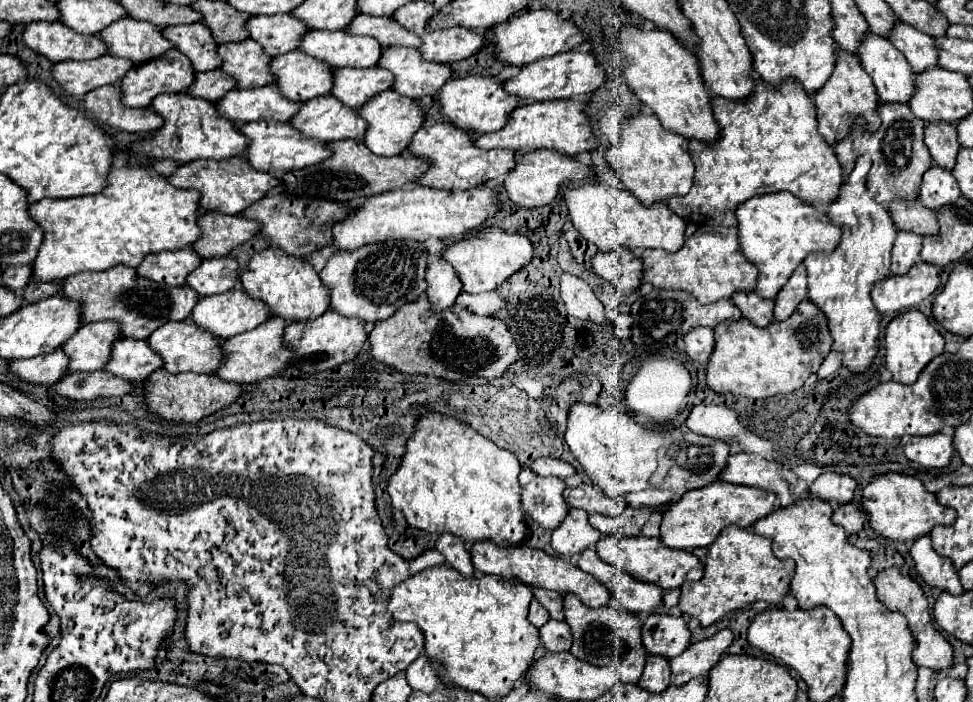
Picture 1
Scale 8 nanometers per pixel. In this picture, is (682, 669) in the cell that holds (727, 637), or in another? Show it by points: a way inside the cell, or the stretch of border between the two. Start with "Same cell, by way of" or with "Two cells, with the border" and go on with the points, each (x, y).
Same cell, by way of (694, 665)

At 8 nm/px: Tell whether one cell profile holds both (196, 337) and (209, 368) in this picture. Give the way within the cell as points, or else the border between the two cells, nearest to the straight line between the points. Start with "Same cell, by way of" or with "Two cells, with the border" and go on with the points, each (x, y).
Same cell, by way of (200, 358)

